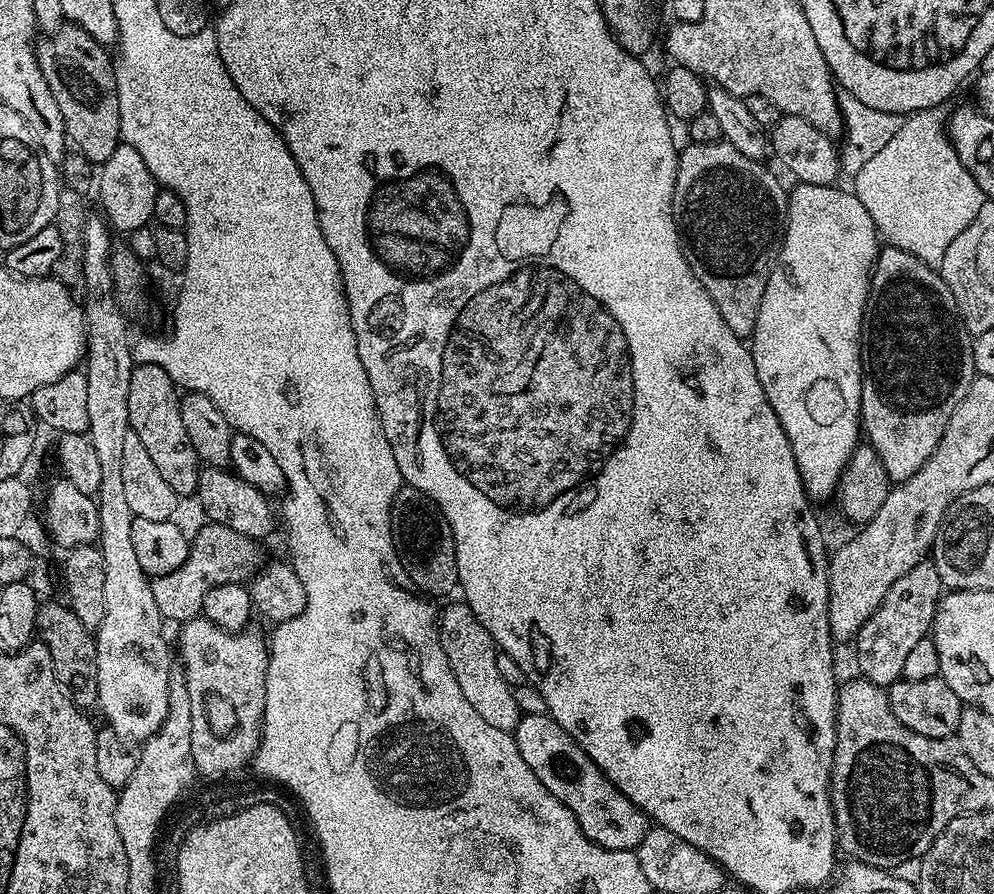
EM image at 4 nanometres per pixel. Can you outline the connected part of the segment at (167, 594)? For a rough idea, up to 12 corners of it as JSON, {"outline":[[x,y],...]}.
{"outline":[[204,522],[178,570],[151,581],[163,619],[192,620],[210,590],[244,584],[261,545]]}

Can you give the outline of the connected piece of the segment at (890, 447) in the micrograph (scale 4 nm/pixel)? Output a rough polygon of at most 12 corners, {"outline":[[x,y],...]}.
{"outline":[[884,246],[863,435],[889,481],[934,454],[978,375],[933,265]]}

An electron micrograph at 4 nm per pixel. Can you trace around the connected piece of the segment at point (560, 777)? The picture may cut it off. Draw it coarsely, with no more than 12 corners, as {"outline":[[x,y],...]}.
{"outline":[[551,716],[514,735],[592,844],[635,850],[648,815]]}

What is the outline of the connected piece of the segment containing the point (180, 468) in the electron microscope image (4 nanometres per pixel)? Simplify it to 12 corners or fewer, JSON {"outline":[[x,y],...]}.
{"outline":[[162,366],[130,374],[129,429],[178,498],[202,462]]}

